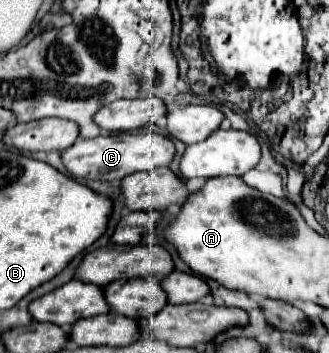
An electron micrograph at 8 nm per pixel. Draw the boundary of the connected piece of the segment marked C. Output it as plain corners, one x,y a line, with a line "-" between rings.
122,132
112,136
98,136
92,140
80,138
74,142
74,146
62,152
62,162
74,178
120,182
124,176
130,176
134,172
168,166
174,154
176,154
176,146
168,136
162,136
156,132
142,132
142,134

